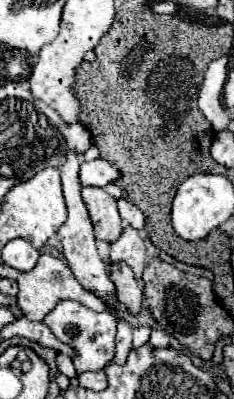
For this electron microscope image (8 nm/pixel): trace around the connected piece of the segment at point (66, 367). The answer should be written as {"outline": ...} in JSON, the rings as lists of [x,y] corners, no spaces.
{"outline":[[[58,352],[58,354],[56,354],[56,364],[58,364],[58,370],[60,370],[64,376],[68,376],[68,378],[74,378],[74,376],[76,376],[76,370],[74,370],[74,364],[72,364],[72,358],[70,358],[70,356]]]}

